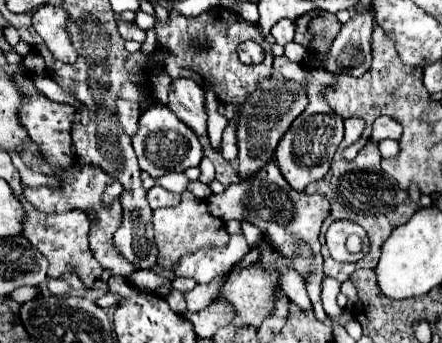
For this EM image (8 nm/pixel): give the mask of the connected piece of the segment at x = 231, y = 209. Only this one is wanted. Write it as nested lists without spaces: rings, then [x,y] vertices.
[[[269,161],[265,169],[259,169],[253,177],[241,179],[239,183],[231,183],[225,187],[223,193],[219,195],[209,195],[207,197],[209,213],[213,217],[219,217],[221,221],[249,221],[257,225],[265,239],[283,255],[295,257],[297,255],[297,241],[305,241],[311,247],[313,253],[313,275],[309,275],[309,281],[305,281],[307,295],[313,303],[313,311],[317,319],[325,319],[325,311],[321,305],[321,279],[323,279],[323,257],[321,257],[321,243],[319,243],[319,229],[325,217],[329,215],[329,201],[321,195],[305,195],[297,193],[295,189],[289,187],[289,183],[283,179],[279,167],[275,161]]]

